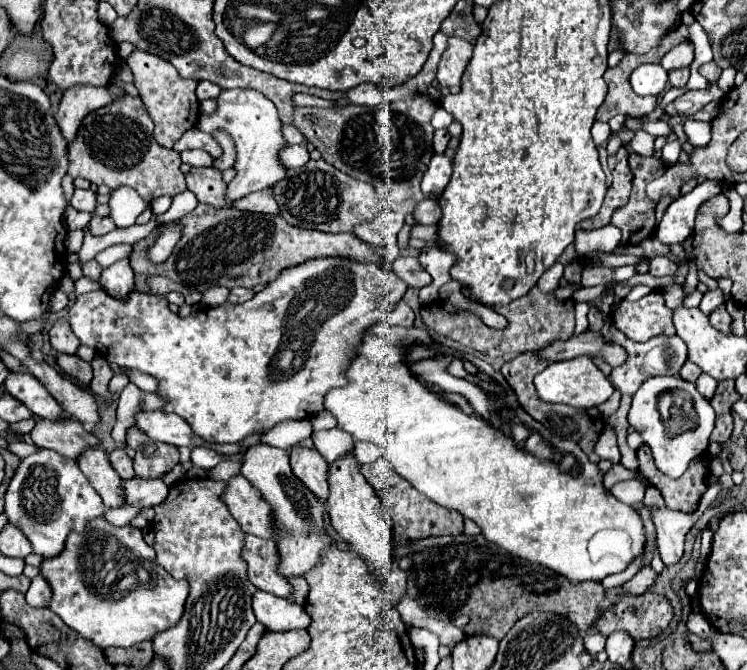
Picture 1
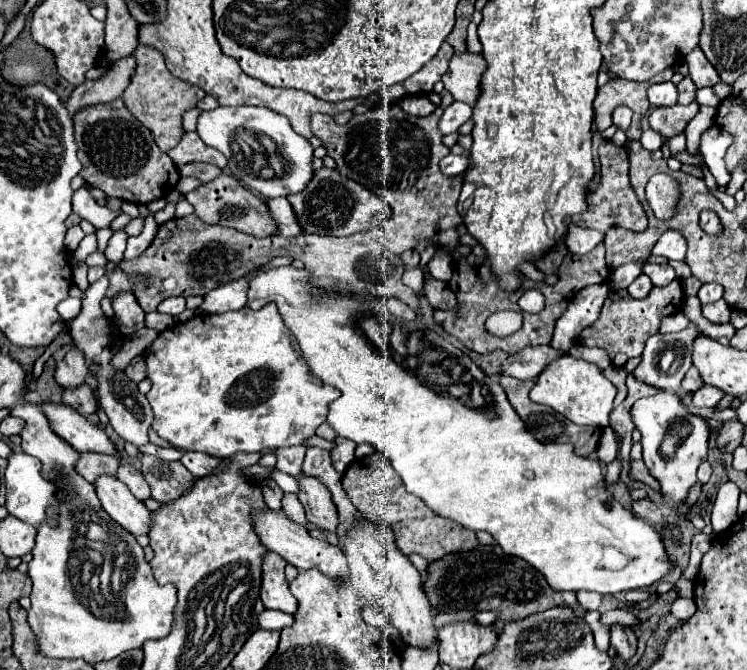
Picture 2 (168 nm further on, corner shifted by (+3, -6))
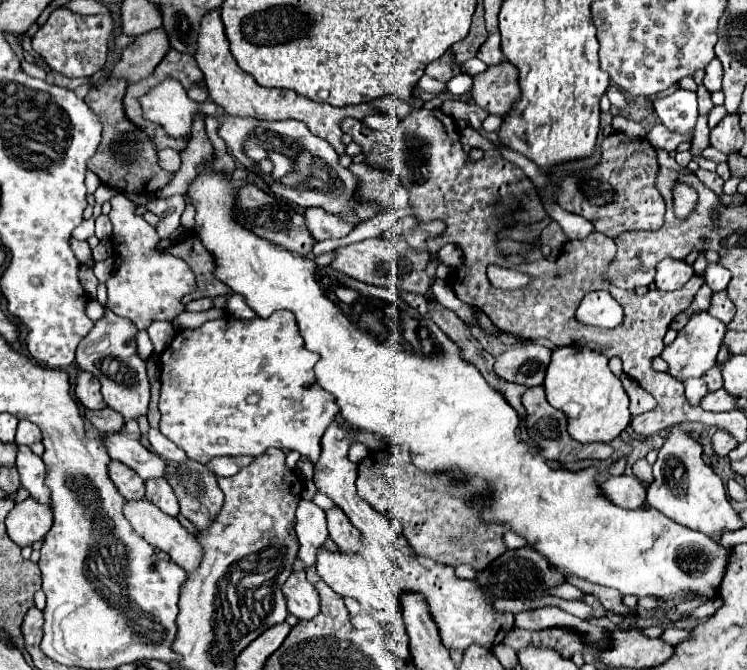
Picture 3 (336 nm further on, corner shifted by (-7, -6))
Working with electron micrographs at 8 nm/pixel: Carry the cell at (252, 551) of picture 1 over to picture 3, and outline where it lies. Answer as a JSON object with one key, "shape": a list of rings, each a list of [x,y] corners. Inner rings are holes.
{"shape":[[[292,573],[282,585],[282,595],[286,597],[288,611],[298,619],[312,619],[318,613],[318,593],[314,585],[308,583],[306,573]]]}

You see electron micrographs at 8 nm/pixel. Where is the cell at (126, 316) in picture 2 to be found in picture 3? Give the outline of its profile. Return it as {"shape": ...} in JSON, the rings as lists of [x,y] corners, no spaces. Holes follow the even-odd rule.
{"shape":[[[154,321],[146,331],[148,331],[150,339],[152,339],[154,353],[158,353],[158,355],[170,345],[170,341],[174,337],[174,329],[172,329],[172,325],[168,321]]]}

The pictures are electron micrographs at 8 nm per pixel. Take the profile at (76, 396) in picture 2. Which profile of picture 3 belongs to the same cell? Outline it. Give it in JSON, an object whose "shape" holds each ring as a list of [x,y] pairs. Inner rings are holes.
{"shape":[[[104,407],[104,409],[98,409],[98,411],[86,409],[84,415],[98,429],[100,435],[106,435],[106,433],[112,433],[112,431],[122,431],[122,427],[124,427],[122,415],[114,413],[110,407]]]}

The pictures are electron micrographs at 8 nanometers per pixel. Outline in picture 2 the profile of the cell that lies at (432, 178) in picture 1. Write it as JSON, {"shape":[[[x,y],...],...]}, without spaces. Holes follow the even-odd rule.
{"shape":[[[446,155],[442,161],[440,161],[440,169],[444,175],[460,175],[462,171],[468,169],[468,155]]]}

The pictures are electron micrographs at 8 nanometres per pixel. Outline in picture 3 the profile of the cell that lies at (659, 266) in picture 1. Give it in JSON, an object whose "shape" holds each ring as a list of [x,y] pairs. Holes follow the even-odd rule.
{"shape":[[[664,259],[662,263],[658,263],[656,267],[656,287],[662,291],[674,291],[678,287],[682,287],[692,275],[692,267],[686,265],[684,261],[676,261],[676,259]]]}

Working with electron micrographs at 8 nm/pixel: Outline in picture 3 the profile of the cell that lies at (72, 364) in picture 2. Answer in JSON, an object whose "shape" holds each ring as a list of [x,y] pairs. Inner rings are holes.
{"shape":[[[80,371],[78,373],[74,395],[88,409],[102,409],[102,407],[106,407],[102,395],[100,395],[100,381],[88,371]]]}

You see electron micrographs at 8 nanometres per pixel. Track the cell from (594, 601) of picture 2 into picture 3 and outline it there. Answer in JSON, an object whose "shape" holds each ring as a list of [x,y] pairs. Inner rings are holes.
{"shape":[[[562,583],[558,585],[554,591],[550,591],[550,595],[556,595],[560,599],[574,599],[574,601],[582,601],[586,597],[584,591],[580,591],[578,587],[570,585],[570,583]]]}

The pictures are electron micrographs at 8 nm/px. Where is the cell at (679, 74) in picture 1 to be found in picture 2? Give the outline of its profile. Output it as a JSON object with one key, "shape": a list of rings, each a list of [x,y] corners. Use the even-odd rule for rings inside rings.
{"shape":[[[684,77],[684,79],[680,81],[678,93],[680,93],[680,97],[678,97],[678,103],[680,103],[680,105],[694,103],[694,99],[696,99],[696,85],[692,83],[690,77]]]}

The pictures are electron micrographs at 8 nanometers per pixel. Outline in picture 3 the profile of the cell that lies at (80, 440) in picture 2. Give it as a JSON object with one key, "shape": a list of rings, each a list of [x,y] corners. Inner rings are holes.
{"shape":[[[114,431],[100,437],[110,459],[116,459],[130,469],[134,469],[142,479],[164,477],[166,475],[166,461],[162,461],[156,453],[148,451],[140,441],[130,439],[128,435]]]}

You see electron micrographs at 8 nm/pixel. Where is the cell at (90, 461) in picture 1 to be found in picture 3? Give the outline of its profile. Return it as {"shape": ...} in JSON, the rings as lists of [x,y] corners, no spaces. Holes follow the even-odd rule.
{"shape":[[[136,499],[136,501],[126,501],[124,503],[124,515],[126,519],[130,521],[132,529],[142,537],[146,539],[154,549],[158,551],[166,551],[174,563],[178,563],[182,569],[186,571],[192,571],[192,567],[198,565],[198,559],[202,557],[202,549],[198,547],[196,539],[192,533],[188,533],[176,517],[170,517],[166,515],[164,511],[160,511],[158,507],[154,507],[148,499]]]}

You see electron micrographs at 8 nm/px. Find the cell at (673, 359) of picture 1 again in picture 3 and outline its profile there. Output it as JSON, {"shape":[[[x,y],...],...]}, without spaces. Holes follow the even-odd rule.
{"shape":[[[708,311],[694,313],[688,319],[686,327],[678,333],[678,337],[670,345],[666,345],[660,355],[668,363],[668,375],[672,375],[678,381],[686,381],[690,377],[702,377],[710,367],[716,365],[716,353],[726,331],[728,331],[726,325],[720,319],[712,317]]]}

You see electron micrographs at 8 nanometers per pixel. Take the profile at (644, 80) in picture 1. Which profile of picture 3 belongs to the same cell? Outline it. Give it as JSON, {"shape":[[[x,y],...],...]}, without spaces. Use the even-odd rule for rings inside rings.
{"shape":[[[678,89],[674,95],[658,99],[654,103],[654,111],[662,119],[662,123],[678,133],[692,131],[696,125],[698,105],[696,105],[696,93]]]}

